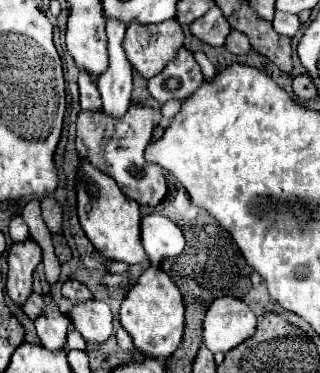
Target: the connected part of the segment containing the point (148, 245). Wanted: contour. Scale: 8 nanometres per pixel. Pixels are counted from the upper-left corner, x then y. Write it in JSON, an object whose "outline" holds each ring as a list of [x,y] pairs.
{"outline":[[[149,214],[141,220],[141,242],[151,264],[179,256],[185,246],[179,226],[161,214]]]}

